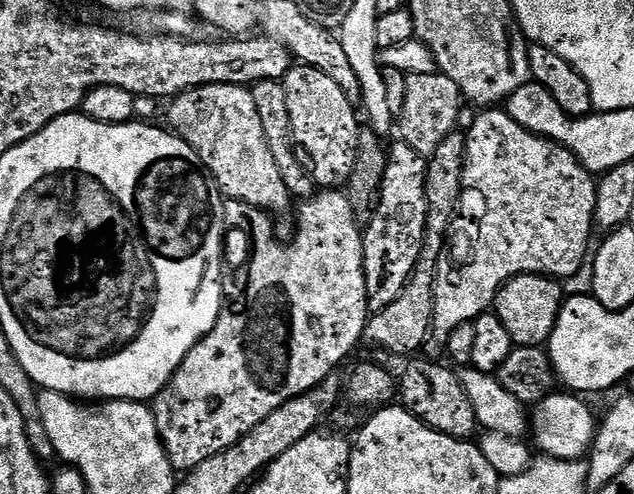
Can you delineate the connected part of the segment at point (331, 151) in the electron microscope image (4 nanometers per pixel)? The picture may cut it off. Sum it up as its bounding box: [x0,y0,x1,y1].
[281,65,360,188]

